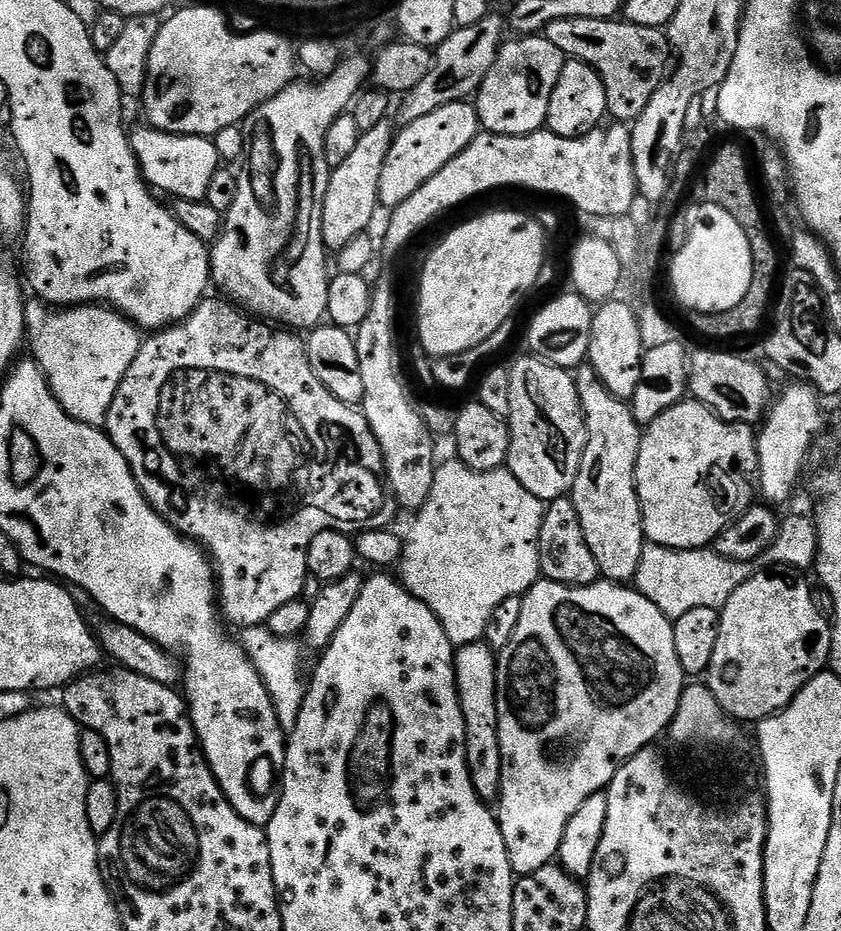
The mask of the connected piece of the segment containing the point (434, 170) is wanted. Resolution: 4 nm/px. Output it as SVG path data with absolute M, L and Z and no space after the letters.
M468 100L438 106L434 114L426 114L426 118L404 124L396 133L390 146L390 154L386 154L382 178L378 178L378 198L381 205L391 210L406 202L406 198L410 198L410 194L414 194L418 186L430 182L430 178L434 178L434 174L438 174L438 170L442 170L446 162L458 158L458 154L462 154L462 150L466 150L466 146L470 146L470 142L474 142L481 131L476 105Z

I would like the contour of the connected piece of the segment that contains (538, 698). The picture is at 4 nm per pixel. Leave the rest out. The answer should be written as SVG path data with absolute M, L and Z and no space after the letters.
M603 578L583 588L582 586L566 586L553 580L539 579L536 585L525 592L522 597L522 618L518 618L518 630L514 630L514 638L505 648L499 649L496 661L496 701L498 702L498 746L502 754L502 770L500 771L500 795L498 819L502 838L506 842L506 854L510 858L510 866L517 877L534 874L534 870L542 870L542 866L553 863L560 855L562 834L566 834L566 822L578 814L582 802L596 792L604 792L614 778L614 774L634 754L642 749L655 745L656 739L667 733L674 714L678 710L678 702L686 687L686 677L682 670L682 662L678 662L678 650L674 646L673 621L669 620L650 598L646 598L635 587L624 582L613 582Z

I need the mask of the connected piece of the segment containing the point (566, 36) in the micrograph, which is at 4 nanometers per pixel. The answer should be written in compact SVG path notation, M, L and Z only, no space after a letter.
M562 18L550 22L542 35L554 42L565 57L586 62L598 73L608 91L608 116L616 122L638 119L642 110L650 106L654 90L664 83L670 68L670 45L667 35L659 28L634 26L620 18Z

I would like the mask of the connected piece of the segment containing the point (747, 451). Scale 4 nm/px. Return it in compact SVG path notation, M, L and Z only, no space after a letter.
M685 398L666 410L666 414L654 418L654 422L643 429L636 467L636 493L644 519L645 541L674 550L715 545L722 530L729 528L746 509L753 507L754 484L748 481L748 472L755 473L760 463L756 438L753 425L723 420L695 398Z

